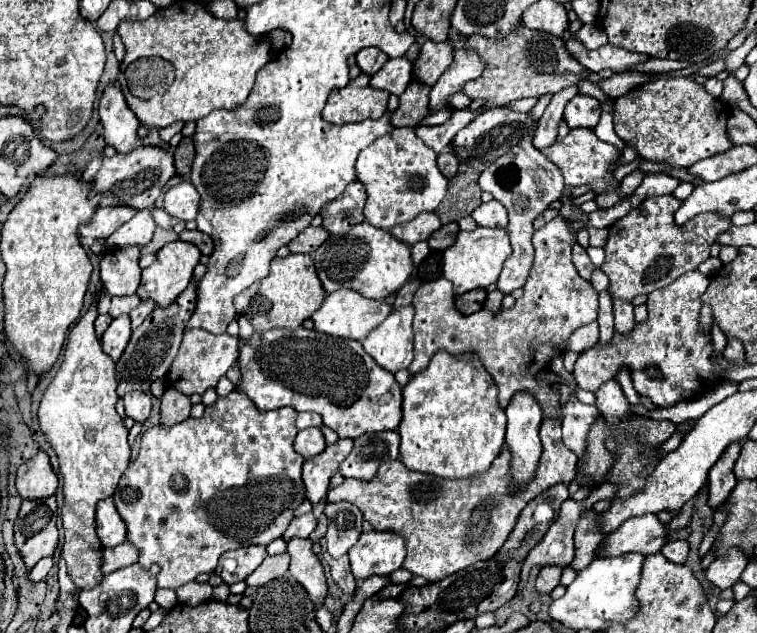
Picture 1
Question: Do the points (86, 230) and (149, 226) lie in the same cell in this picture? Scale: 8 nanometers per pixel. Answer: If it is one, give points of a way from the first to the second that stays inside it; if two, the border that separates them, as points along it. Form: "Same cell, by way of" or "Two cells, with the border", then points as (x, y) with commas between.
Two cells, with the border (107, 240), (115, 231), (117, 231), (119, 227), (121, 227), (122, 224), (125, 224), (127, 223), (127, 221), (130, 221), (138, 213), (138, 211)

